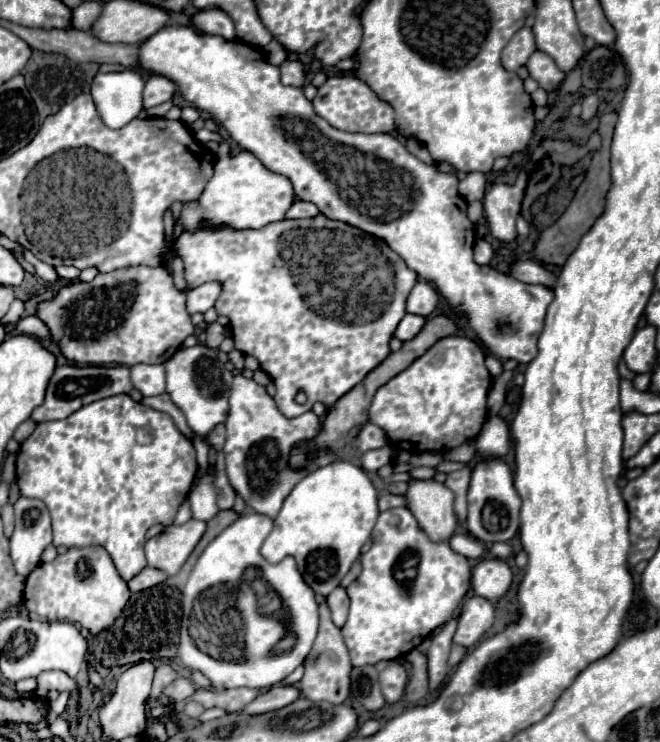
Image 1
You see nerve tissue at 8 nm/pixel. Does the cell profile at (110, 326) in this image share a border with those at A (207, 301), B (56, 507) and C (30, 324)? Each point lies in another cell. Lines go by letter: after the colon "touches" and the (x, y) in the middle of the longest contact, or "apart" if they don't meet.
A: touches (185, 304)
B: apart
C: touches (45, 324)

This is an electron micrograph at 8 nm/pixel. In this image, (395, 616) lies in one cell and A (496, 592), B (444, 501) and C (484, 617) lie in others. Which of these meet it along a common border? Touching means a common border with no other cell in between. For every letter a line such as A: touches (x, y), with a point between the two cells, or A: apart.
A: touches (470, 579)
B: touches (422, 528)
C: touches (460, 605)

